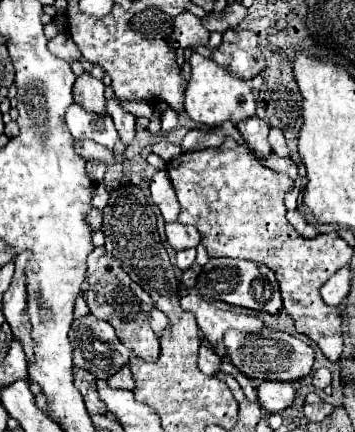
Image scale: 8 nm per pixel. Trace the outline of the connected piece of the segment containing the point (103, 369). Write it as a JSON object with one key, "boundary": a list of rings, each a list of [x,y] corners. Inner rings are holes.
{"boundary":[[[87,314],[85,318],[73,320],[71,344],[73,344],[73,364],[83,368],[83,370],[89,370],[99,380],[107,380],[115,372],[119,372],[133,356],[133,352],[119,342],[111,324],[97,320],[93,314]]]}

